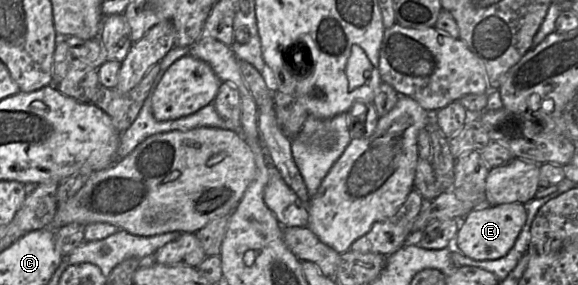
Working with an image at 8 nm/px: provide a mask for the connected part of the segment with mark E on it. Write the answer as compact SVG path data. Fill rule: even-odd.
M522 203L491 205L472 210L461 220L454 249L474 260L496 260L508 254L514 246L527 220L527 210Z

